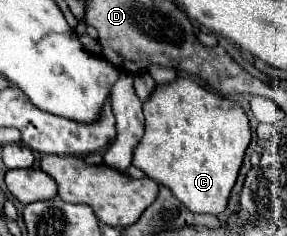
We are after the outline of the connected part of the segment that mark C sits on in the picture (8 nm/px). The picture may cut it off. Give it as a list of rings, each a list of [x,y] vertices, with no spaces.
[[[179,77],[171,85],[157,87],[149,97],[149,101],[143,103],[143,113],[145,113],[145,135],[135,149],[133,165],[139,167],[147,177],[169,187],[171,193],[191,213],[209,213],[209,215],[225,213],[231,189],[243,163],[245,149],[251,141],[251,129],[245,111],[235,101],[225,99],[213,93],[211,89],[205,89],[191,79]]]

